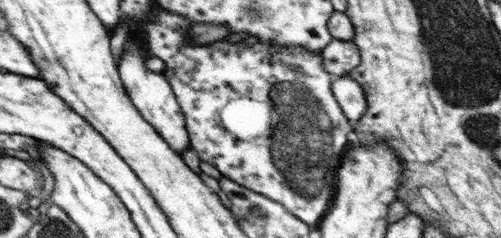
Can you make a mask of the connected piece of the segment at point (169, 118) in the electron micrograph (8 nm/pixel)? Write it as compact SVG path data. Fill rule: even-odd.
M126 43L126 49L122 54L118 69L121 70L122 81L125 82L125 89L133 104L137 106L146 121L153 125L153 128L162 135L179 154L184 153L191 147L188 127L185 125L185 114L178 103L177 96L170 89L169 80L163 75L156 75L153 70L144 67L142 49L138 43Z

